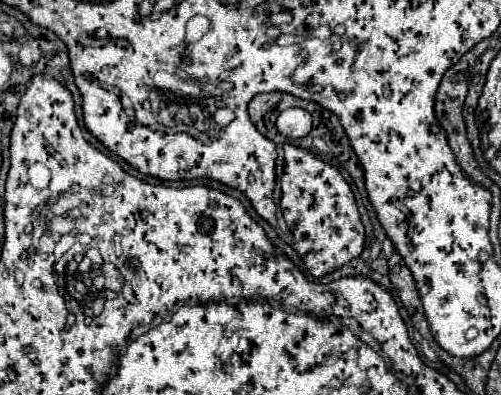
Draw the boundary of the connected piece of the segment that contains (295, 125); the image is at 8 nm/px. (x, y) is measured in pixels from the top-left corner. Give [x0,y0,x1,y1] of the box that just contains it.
[277,108,311,138]

